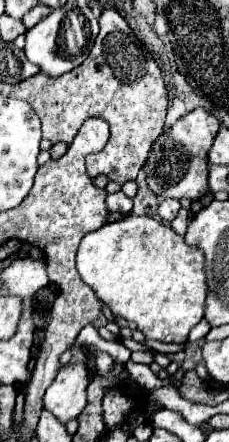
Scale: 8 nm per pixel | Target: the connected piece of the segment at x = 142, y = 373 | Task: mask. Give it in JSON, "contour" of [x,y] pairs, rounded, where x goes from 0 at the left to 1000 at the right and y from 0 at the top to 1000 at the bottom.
{"contour":[[[572,812],[546,824],[546,833],[555,833],[572,853],[642,882],[760,869],[751,853],[703,860],[655,837],[651,826],[603,824]]]}

